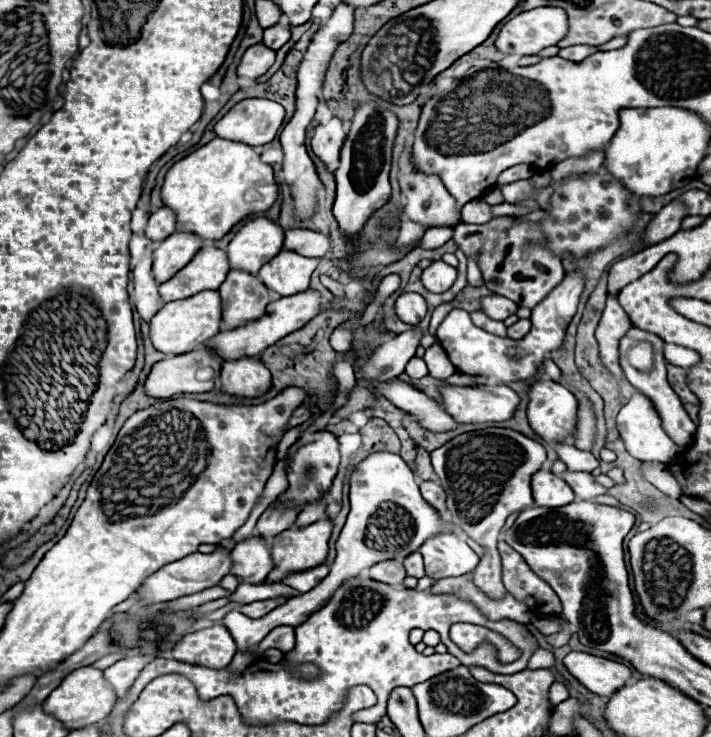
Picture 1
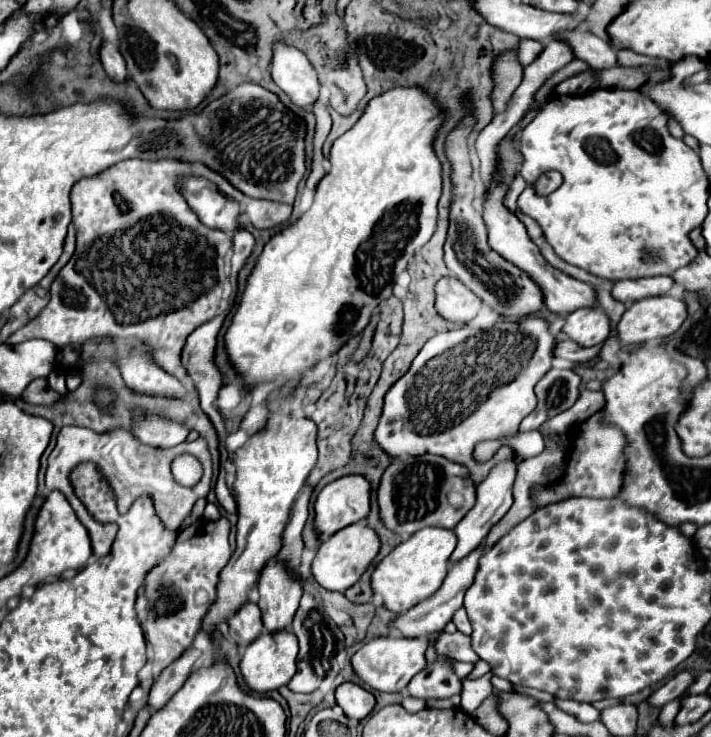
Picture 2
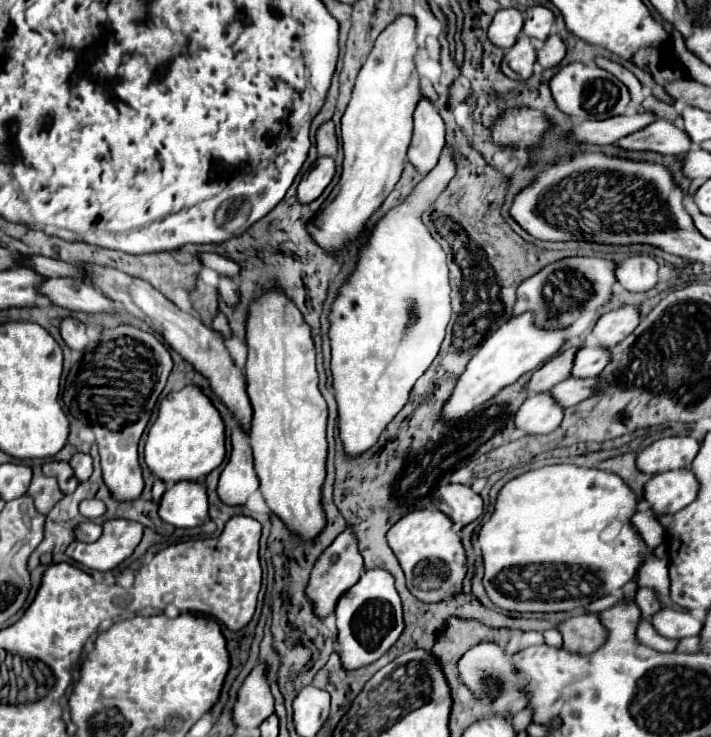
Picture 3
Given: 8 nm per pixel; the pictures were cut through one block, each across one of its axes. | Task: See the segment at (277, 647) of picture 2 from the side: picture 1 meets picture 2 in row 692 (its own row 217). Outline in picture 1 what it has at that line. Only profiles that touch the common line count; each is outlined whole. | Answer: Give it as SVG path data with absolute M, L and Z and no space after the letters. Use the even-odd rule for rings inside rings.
M260 216L240 228L228 244L230 270L242 270L258 278L260 268L282 250L284 230L280 224Z

